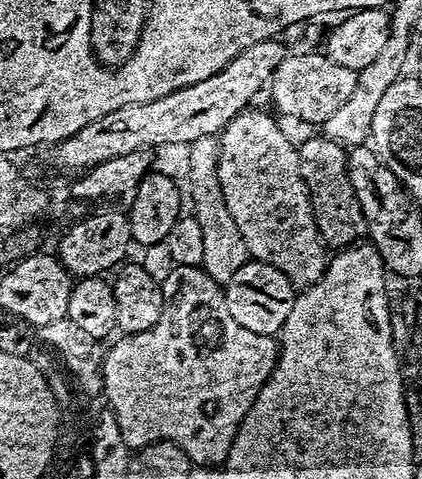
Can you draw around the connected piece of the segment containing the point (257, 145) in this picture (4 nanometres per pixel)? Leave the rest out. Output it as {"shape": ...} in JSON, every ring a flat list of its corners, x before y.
{"shape":[[248,111,239,114,227,123,220,134,221,149,216,150,218,181,223,199,239,235,243,239,248,256,262,261,287,275,294,287,315,286,325,276,327,249,317,229,317,220,311,207,311,199,301,174,301,153,298,146,281,130,282,122,268,117,265,111]]}

